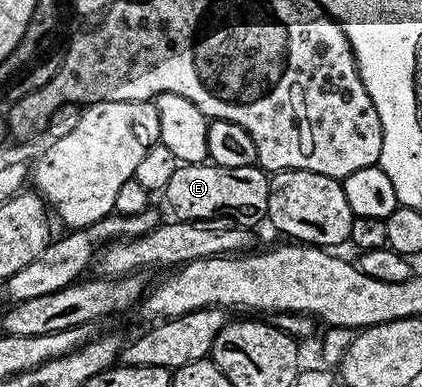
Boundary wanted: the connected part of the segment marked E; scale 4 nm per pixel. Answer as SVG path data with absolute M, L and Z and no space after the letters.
M184 163L172 173L164 192L166 203L175 220L187 223L199 221L229 221L239 227L257 228L258 222L263 222L268 213L268 193L270 192L270 175L261 167L241 167L240 169L228 169L218 167L215 163Z

